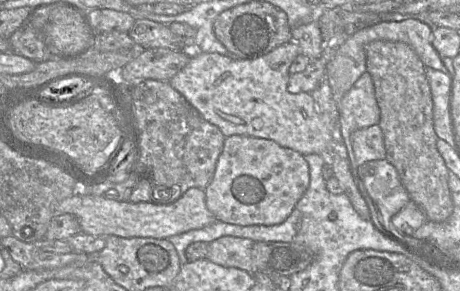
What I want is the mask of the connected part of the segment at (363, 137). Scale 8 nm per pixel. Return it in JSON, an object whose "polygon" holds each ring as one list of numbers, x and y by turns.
{"polygon":[[379,124,356,130,351,134,357,166,370,160,386,159,384,136]]}

